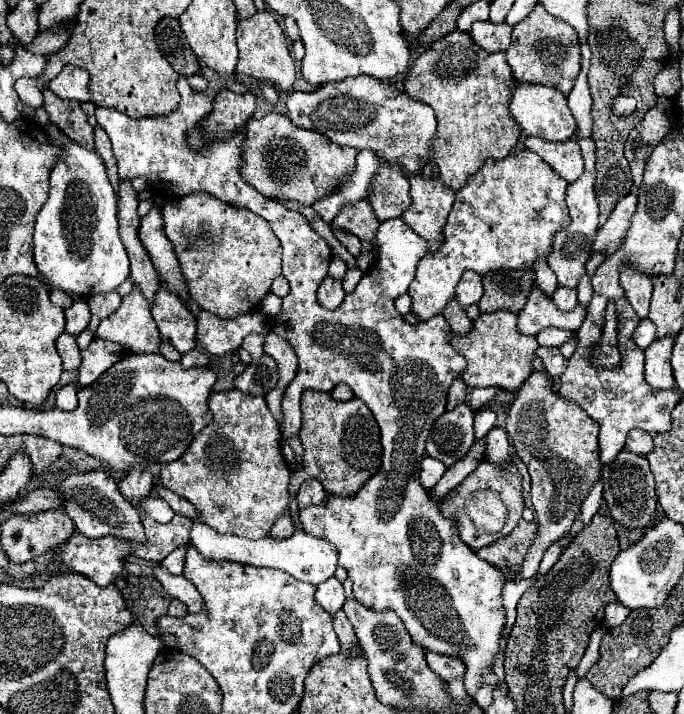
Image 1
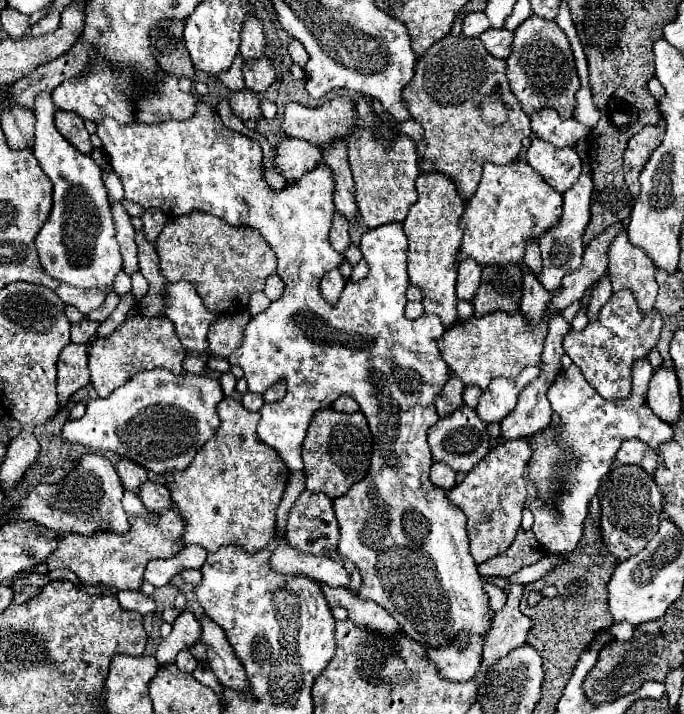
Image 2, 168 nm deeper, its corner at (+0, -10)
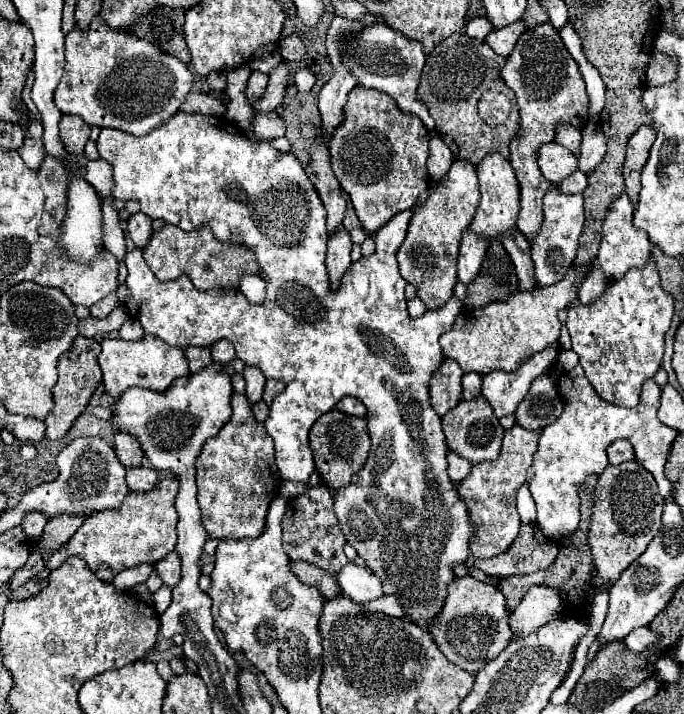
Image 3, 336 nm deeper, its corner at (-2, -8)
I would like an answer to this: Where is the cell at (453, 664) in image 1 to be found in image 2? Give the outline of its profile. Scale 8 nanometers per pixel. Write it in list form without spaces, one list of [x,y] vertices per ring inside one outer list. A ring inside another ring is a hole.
[[[460,635],[456,643],[430,649],[428,659],[436,665],[438,675],[450,681],[470,681],[480,667],[480,651],[484,641],[478,635]]]

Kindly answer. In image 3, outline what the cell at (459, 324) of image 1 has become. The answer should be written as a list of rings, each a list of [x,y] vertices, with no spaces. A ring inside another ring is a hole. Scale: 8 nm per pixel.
[[[456,159],[452,163],[452,169],[438,181],[428,201],[416,209],[410,221],[408,235],[396,253],[398,267],[404,281],[416,287],[418,297],[424,301],[428,309],[442,307],[454,295],[454,285],[458,281],[456,261],[458,261],[460,239],[462,233],[470,227],[478,201],[480,201],[480,189],[478,189],[476,165],[464,159]]]

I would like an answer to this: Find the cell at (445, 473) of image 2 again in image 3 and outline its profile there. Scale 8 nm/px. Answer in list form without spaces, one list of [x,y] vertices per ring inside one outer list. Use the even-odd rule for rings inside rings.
[[[448,451],[448,475],[454,481],[454,485],[458,485],[460,481],[464,481],[472,471],[472,463],[452,451]]]

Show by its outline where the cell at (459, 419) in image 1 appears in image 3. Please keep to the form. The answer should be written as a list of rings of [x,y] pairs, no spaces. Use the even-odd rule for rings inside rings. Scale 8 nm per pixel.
[[[478,395],[472,401],[460,401],[454,409],[450,409],[442,417],[442,429],[444,429],[450,451],[458,453],[460,457],[468,457],[468,461],[472,461],[472,463],[496,459],[500,453],[504,429],[500,425],[498,417],[492,413],[490,403],[482,395]]]

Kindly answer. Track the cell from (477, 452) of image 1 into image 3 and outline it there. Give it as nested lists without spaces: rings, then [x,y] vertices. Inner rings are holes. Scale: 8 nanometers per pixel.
[[[548,371],[542,377],[538,377],[530,387],[530,393],[526,395],[526,401],[518,405],[516,423],[522,425],[524,429],[530,429],[530,431],[544,429],[546,425],[554,423],[560,417],[564,401],[560,399],[554,387],[552,373],[554,371]]]

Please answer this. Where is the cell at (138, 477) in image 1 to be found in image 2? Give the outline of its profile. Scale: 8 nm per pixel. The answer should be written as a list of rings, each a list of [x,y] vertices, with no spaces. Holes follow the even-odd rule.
[[[120,459],[118,461],[118,475],[120,475],[120,481],[124,485],[126,491],[132,491],[132,493],[138,493],[140,487],[148,481],[148,475],[144,471],[144,467],[128,461],[128,459]]]

